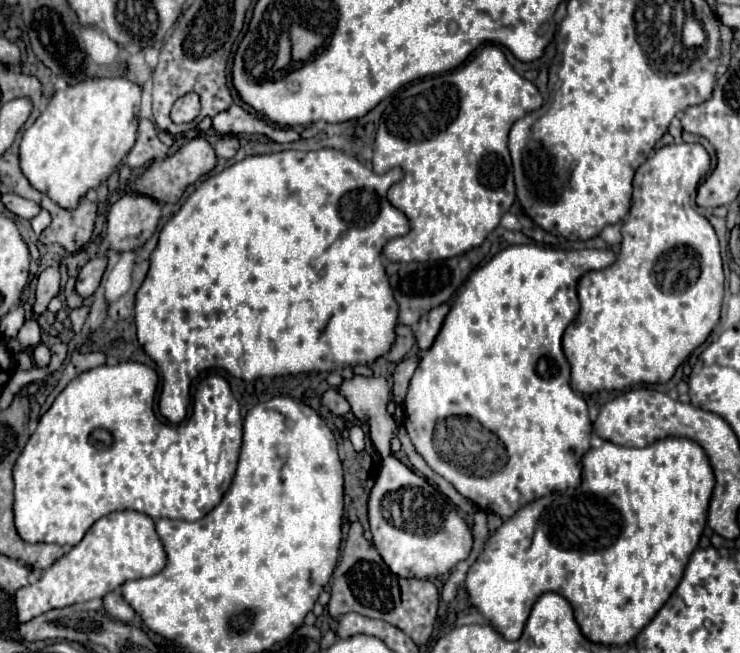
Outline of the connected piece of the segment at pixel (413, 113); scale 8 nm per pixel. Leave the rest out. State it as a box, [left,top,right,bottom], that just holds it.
[374,44,542,262]

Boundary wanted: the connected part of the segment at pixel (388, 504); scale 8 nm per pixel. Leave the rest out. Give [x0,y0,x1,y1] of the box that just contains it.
[368,456,472,578]

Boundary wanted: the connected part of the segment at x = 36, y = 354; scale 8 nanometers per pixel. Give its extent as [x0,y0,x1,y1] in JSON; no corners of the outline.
[32,344,50,368]

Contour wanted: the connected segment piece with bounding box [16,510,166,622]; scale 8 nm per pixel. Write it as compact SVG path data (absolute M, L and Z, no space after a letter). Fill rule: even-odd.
M122 510L122 512L112 512L92 524L92 528L86 532L80 544L76 544L68 554L58 558L38 582L28 584L16 592L16 612L20 622L28 622L52 608L66 608L76 602L88 602L92 598L102 598L106 592L112 592L120 588L126 580L136 580L136 578L146 578L158 574L166 566L166 552L162 548L162 542L158 540L158 534L154 530L154 520L142 512L134 510Z

